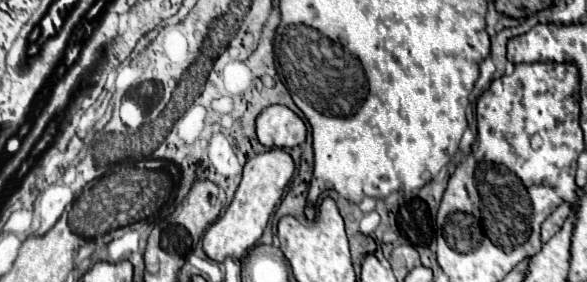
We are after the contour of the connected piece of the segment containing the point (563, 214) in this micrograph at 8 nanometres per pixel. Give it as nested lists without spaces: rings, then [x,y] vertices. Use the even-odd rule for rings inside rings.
[[[564,202],[564,204],[560,204],[560,206],[552,212],[552,216],[546,218],[546,222],[544,222],[544,226],[542,226],[542,244],[546,244],[546,242],[562,228],[564,220],[568,218],[568,214],[570,214],[570,208],[568,208],[568,204]]]

